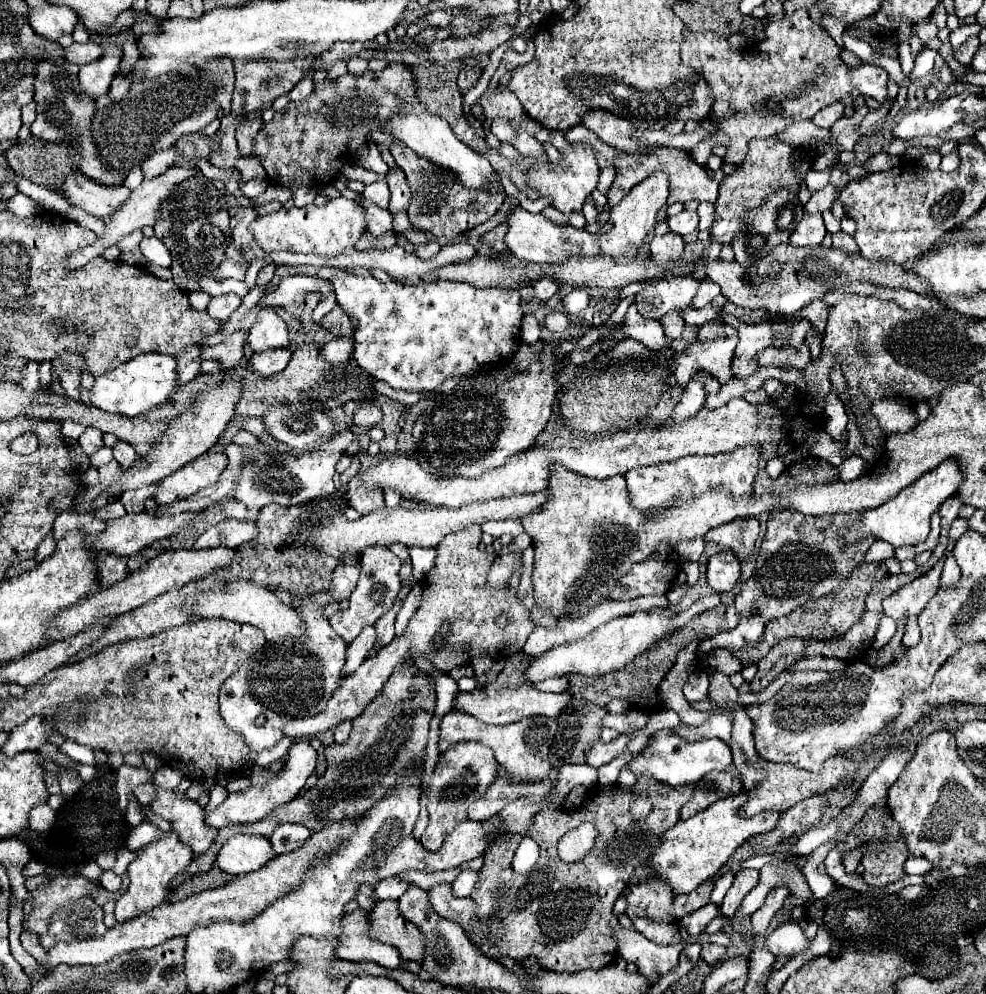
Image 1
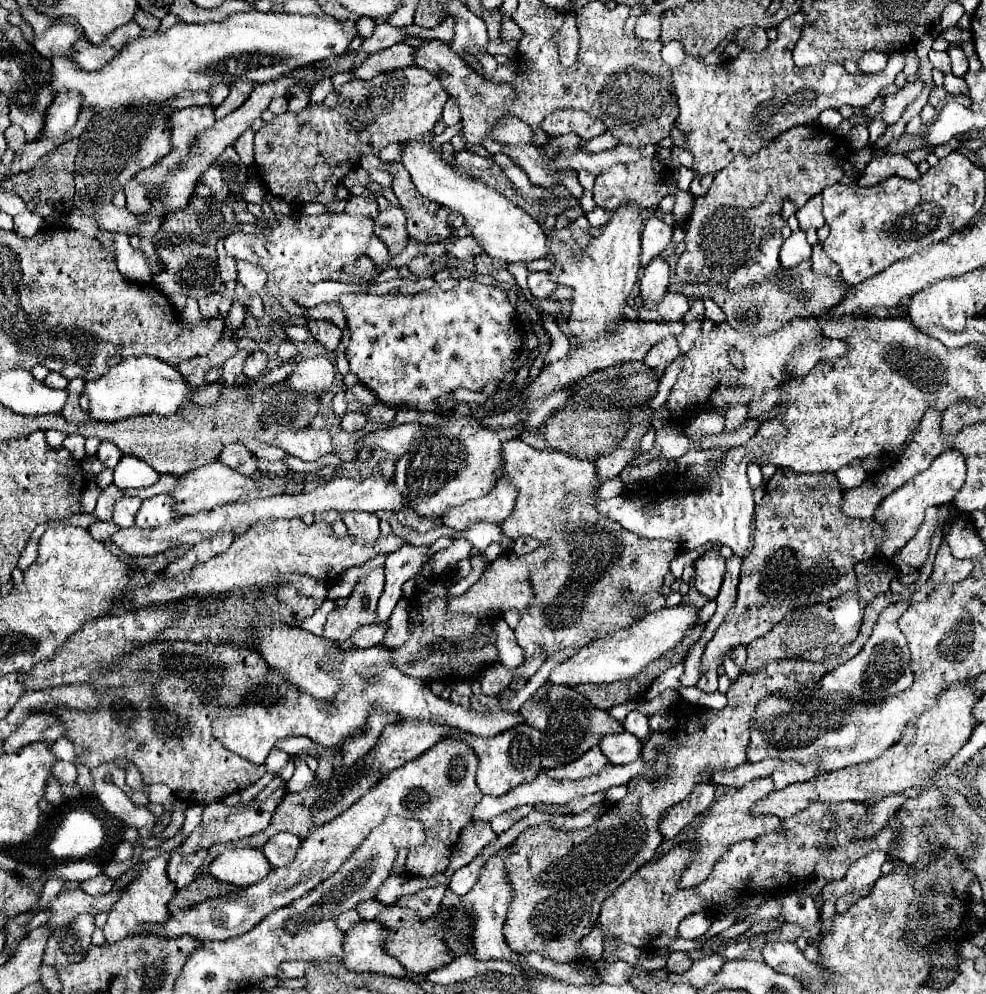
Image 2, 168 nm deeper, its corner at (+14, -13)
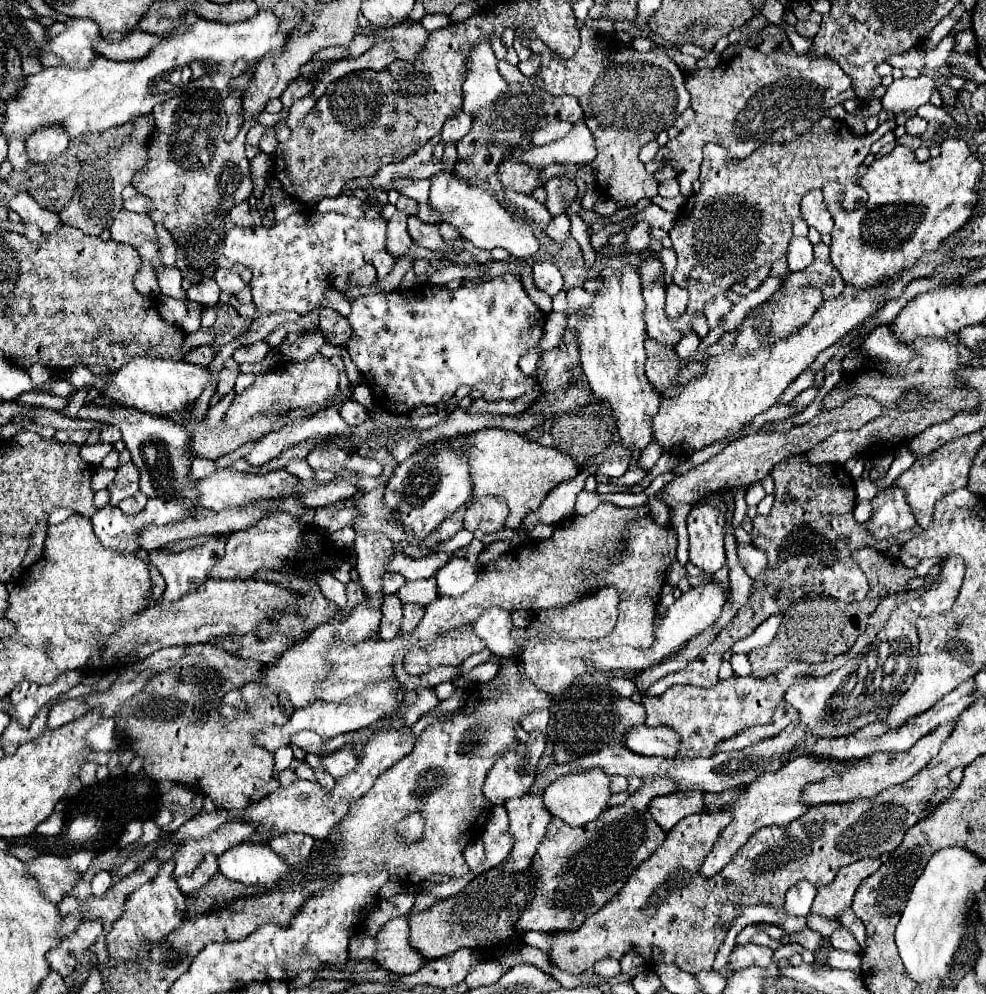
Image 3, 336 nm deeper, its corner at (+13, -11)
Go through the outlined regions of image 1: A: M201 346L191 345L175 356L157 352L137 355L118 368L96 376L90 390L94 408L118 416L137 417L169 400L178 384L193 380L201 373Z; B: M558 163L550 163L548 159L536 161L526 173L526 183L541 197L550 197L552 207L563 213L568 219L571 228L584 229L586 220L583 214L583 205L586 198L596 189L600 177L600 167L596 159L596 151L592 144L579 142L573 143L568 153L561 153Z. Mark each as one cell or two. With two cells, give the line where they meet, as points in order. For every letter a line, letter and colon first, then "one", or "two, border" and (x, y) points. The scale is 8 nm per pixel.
A: two, border (175, 356), (176, 381), (178, 383)
B: one

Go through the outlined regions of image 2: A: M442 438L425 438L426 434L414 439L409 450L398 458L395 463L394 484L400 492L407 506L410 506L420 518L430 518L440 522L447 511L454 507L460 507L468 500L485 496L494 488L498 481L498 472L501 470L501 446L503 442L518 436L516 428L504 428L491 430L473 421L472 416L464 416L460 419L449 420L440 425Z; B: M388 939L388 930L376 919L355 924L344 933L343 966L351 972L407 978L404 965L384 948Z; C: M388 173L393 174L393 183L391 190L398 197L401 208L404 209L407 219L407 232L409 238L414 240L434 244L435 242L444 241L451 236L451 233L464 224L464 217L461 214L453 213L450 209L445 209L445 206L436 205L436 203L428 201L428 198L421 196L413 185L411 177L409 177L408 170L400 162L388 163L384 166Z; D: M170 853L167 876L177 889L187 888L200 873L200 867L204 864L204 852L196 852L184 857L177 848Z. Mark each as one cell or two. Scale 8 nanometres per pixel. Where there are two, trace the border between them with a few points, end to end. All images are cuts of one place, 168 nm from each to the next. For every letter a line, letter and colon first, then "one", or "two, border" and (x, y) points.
A: one
B: one
C: one
D: one

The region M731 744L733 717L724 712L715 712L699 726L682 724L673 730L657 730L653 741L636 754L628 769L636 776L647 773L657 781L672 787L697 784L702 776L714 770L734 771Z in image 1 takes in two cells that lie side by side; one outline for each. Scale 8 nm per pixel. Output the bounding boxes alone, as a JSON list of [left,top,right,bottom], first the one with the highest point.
[[673,712,733,746],[628,730,734,787]]

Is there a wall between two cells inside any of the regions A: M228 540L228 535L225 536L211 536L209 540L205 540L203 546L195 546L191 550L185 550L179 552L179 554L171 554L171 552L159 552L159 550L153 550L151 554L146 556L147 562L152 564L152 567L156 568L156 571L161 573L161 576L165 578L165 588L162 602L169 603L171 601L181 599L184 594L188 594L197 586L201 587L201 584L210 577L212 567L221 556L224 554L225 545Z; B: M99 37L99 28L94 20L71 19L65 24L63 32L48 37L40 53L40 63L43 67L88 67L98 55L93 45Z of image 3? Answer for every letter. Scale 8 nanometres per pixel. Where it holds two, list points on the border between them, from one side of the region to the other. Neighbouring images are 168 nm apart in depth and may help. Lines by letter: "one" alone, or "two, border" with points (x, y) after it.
A: one
B: one

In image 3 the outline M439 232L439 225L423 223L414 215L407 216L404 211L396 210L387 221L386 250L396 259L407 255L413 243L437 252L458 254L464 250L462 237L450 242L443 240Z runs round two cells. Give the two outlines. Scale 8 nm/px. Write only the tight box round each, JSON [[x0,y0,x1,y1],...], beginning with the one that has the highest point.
[[386,210,414,258],[407,216,464,253]]

